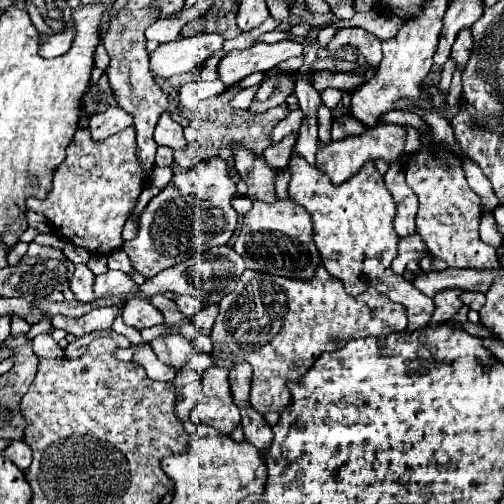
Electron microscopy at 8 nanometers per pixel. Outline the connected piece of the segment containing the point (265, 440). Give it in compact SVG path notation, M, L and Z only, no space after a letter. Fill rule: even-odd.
M249 405L241 407L241 425L245 431L245 441L251 443L259 453L265 453L271 447L273 443L271 427L263 419L263 415L253 411Z

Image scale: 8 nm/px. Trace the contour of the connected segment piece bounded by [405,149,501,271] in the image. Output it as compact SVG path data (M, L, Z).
M425 151L411 155L405 165L407 185L419 197L417 233L427 245L427 251L435 259L443 259L449 267L465 267L479 271L499 271L495 247L485 245L479 239L481 199L469 189L461 159L449 151Z

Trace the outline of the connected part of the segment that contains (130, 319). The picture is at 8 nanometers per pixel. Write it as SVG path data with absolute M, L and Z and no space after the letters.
M149 299L127 301L121 311L121 317L123 317L123 323L127 323L129 327L133 327L137 331L163 323L163 315L159 315L159 311L155 311L155 307L151 305Z

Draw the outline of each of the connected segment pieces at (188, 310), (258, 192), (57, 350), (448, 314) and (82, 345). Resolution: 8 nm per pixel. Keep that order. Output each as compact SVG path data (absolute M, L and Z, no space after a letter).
M177 295L175 303L177 303L179 311L181 311L187 319L193 319L193 317L197 315L197 311L207 305L207 299L199 299L199 297L195 297L195 295Z
M231 145L233 157L235 157L235 167L241 175L241 179L247 183L249 199L259 199L265 203L275 203L277 193L275 193L275 179L277 179L277 169L267 165L263 155L255 155L251 149L245 149L243 145Z
M45 333L33 339L33 353L39 359L63 359L63 349L59 347L59 343L51 335L45 335Z
M439 291L439 295L433 297L433 303L435 303L435 309L433 309L433 323L443 323L443 321L449 321L459 309L461 309L461 303L459 303L459 295L463 291Z
M85 335L85 337L79 337L79 339L75 339L73 343L69 343L69 347L65 349L65 357L77 359L77 357L85 355L85 351L87 351L87 347L89 347L89 341L91 341L93 337L95 337L95 335Z

